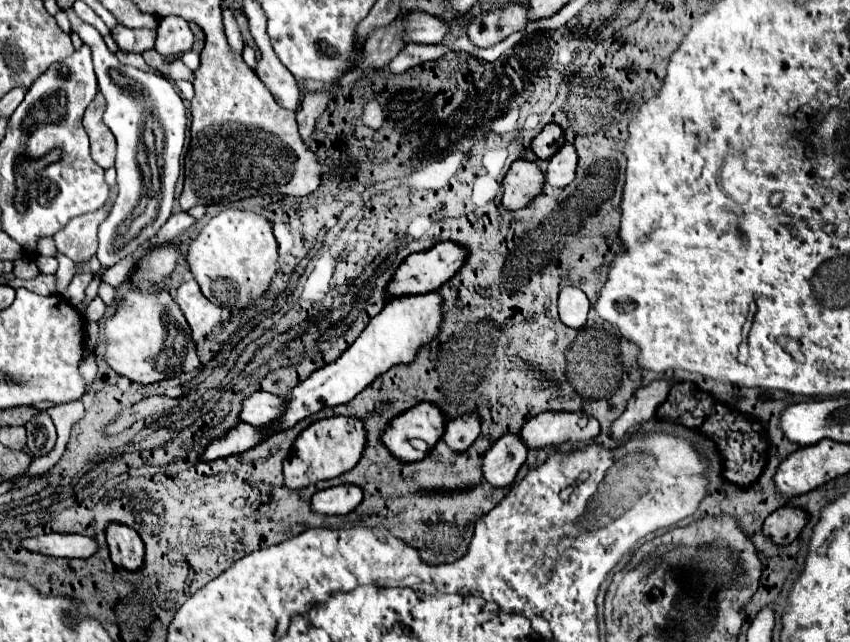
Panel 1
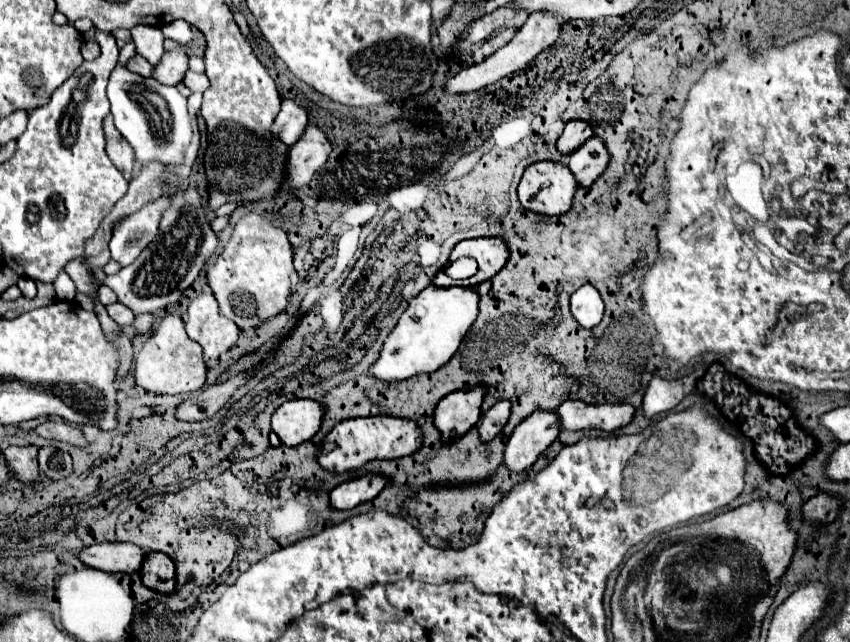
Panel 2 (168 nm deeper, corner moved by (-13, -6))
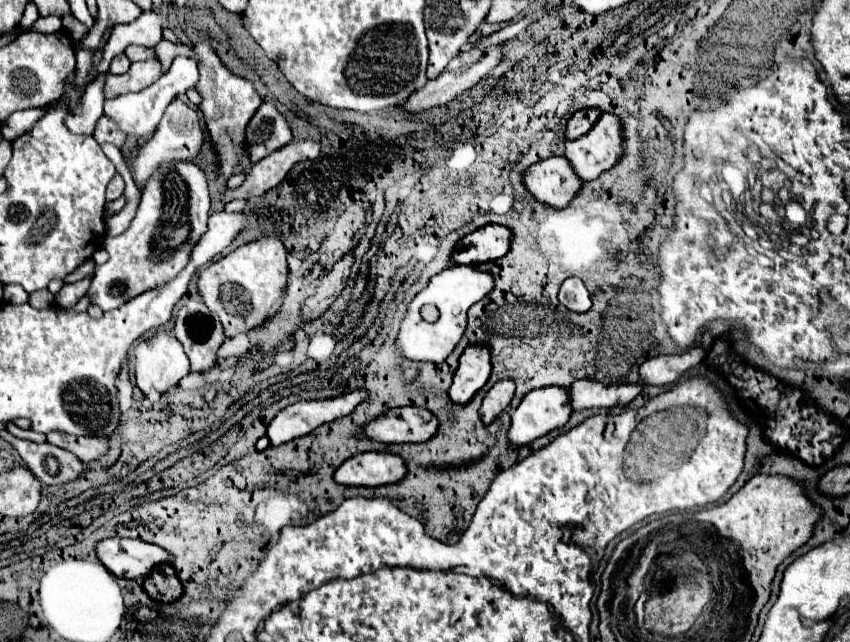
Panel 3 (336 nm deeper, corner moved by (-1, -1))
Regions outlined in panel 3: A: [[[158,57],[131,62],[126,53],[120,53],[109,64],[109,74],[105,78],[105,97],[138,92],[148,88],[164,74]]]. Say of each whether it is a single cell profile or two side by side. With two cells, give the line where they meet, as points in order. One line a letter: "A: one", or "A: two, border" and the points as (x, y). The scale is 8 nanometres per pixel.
A: two, border (133, 63), (121, 74), (109, 73)

